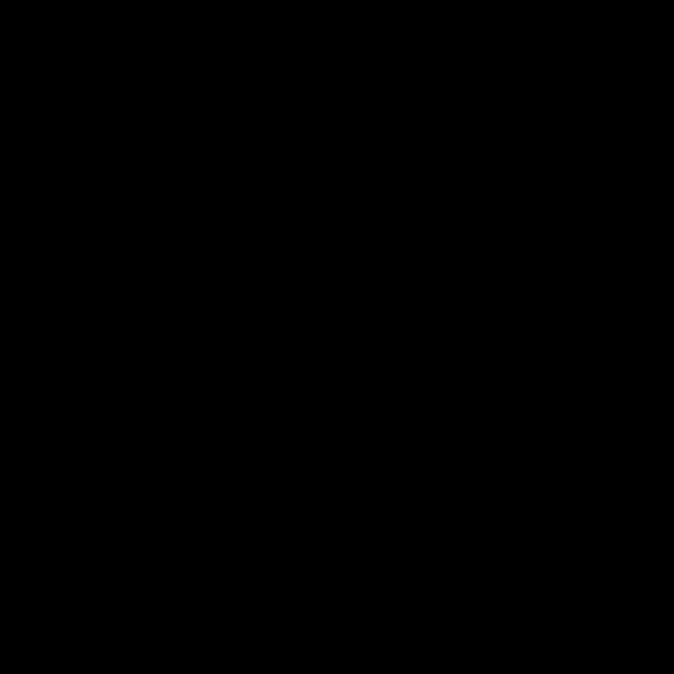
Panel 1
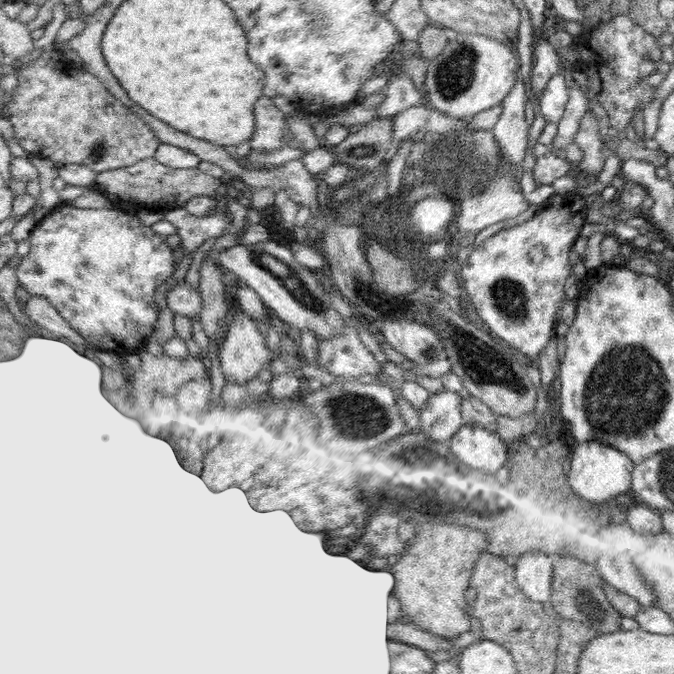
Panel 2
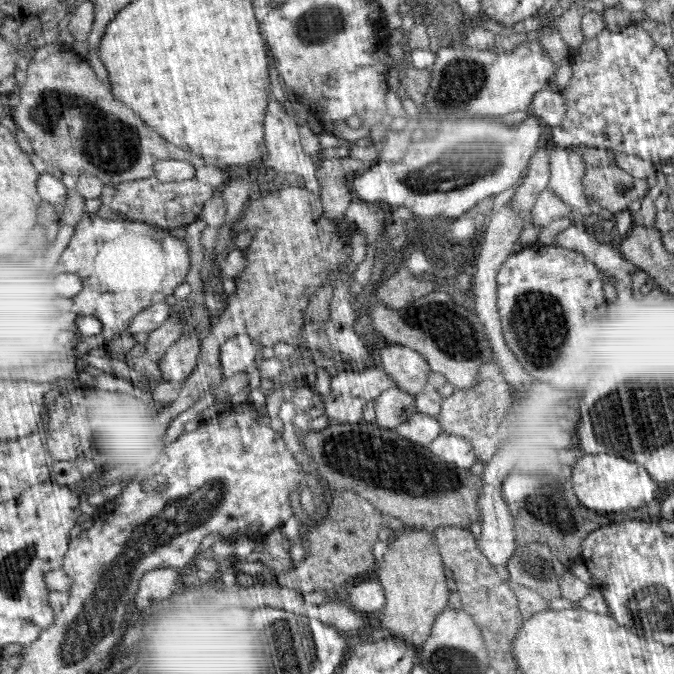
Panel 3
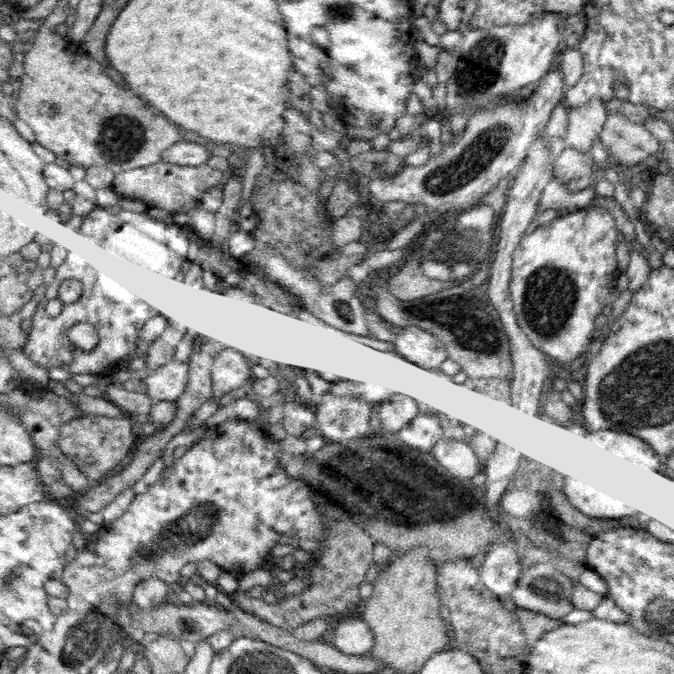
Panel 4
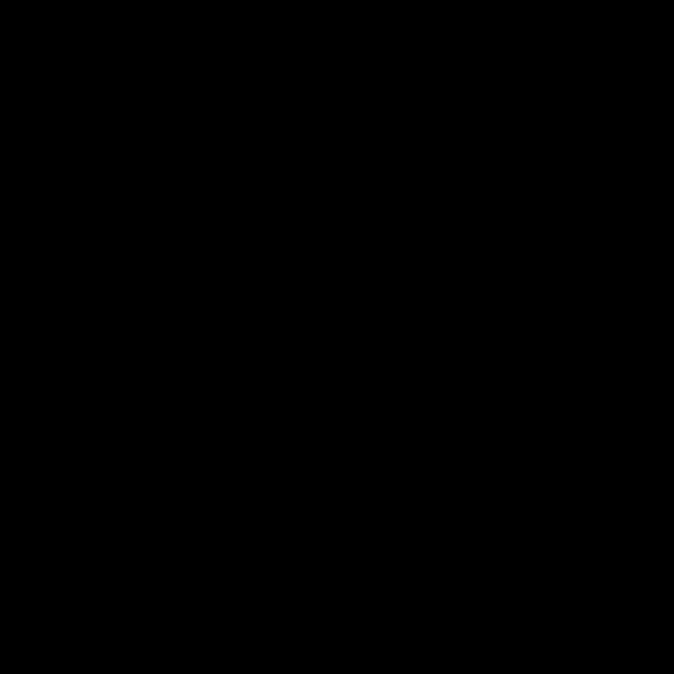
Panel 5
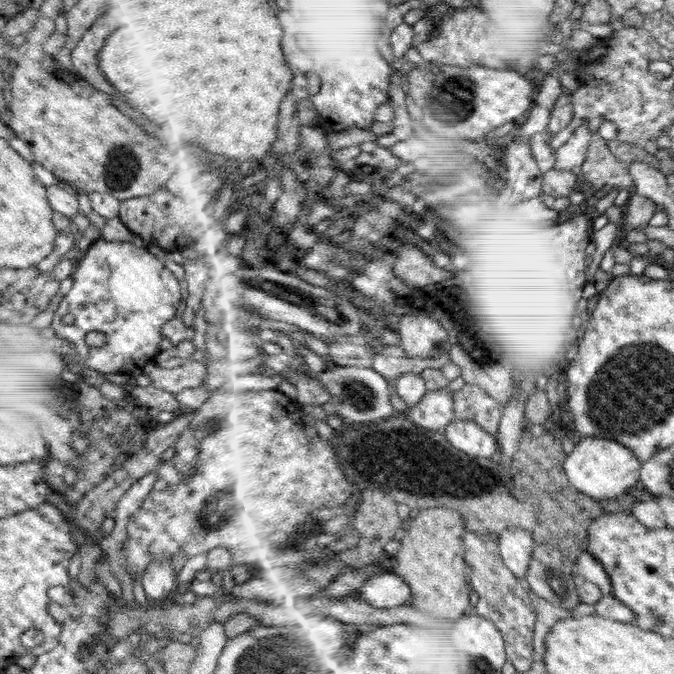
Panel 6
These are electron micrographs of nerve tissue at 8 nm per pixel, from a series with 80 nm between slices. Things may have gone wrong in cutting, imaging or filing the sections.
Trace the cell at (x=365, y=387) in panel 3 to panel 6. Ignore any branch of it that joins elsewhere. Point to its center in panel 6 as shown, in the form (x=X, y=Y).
(x=392, y=368)

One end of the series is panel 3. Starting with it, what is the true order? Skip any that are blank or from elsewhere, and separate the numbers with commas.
3, 4, 6, 2

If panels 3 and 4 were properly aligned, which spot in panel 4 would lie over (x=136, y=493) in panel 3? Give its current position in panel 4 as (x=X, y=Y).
(x=128, y=513)

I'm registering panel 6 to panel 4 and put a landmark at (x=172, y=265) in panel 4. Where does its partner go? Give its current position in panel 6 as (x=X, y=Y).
(x=170, y=302)

